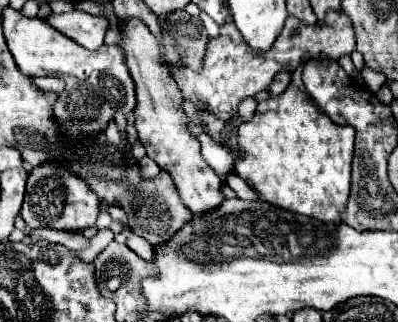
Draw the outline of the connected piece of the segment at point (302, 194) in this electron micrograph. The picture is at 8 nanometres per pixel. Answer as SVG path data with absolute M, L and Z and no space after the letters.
M298 67L292 73L292 81L288 89L278 95L258 103L254 117L238 127L238 145L244 151L240 163L236 165L236 175L240 175L258 195L270 205L310 215L320 221L340 223L340 215L344 211L344 201L350 195L350 167L354 157L354 129L336 125L330 121L326 113L308 97L308 93L300 91L302 85L302 69Z

